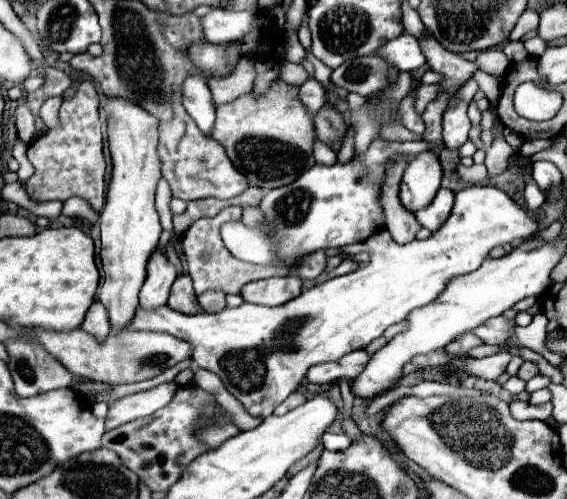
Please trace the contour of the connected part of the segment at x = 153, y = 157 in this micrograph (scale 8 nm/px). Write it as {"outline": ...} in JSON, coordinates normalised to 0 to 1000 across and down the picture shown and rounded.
{"outline":[[[192,198],[185,210],[192,230],[192,303],[196,303],[196,367],[189,375],[189,407],[175,427],[178,455],[178,539],[182,571],[171,579],[171,603],[189,615],[196,667],[228,659],[224,647],[245,615],[245,583],[259,551],[259,519],[277,499],[284,475],[280,431],[273,419],[273,379],[284,359],[277,315],[277,251],[280,242],[245,210],[220,198]]]}

